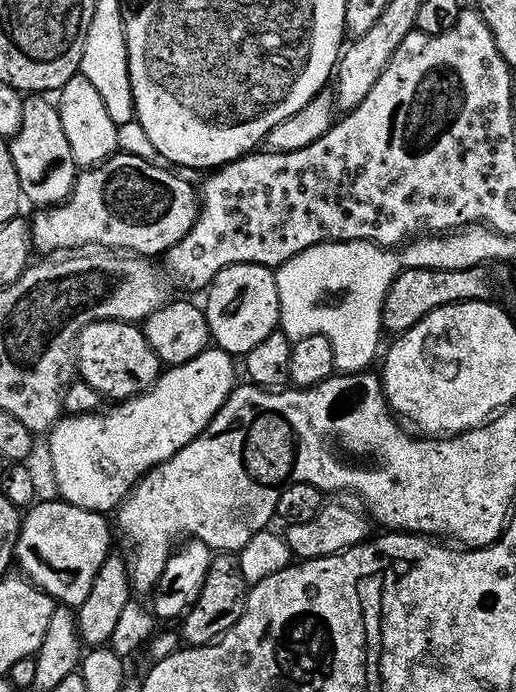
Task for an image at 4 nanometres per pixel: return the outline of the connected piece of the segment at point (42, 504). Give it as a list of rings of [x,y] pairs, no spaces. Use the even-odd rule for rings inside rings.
[[[41,500],[33,503],[21,517],[20,532],[16,543],[15,561],[21,566],[21,573],[29,579],[36,588],[42,589],[59,605],[71,608],[79,607],[90,594],[94,578],[110,555],[112,548],[112,524],[105,513],[88,511],[84,507],[74,506],[65,500]]]

